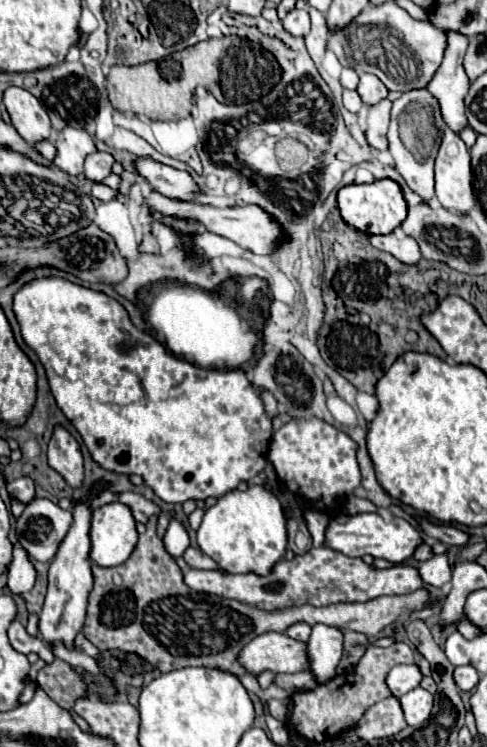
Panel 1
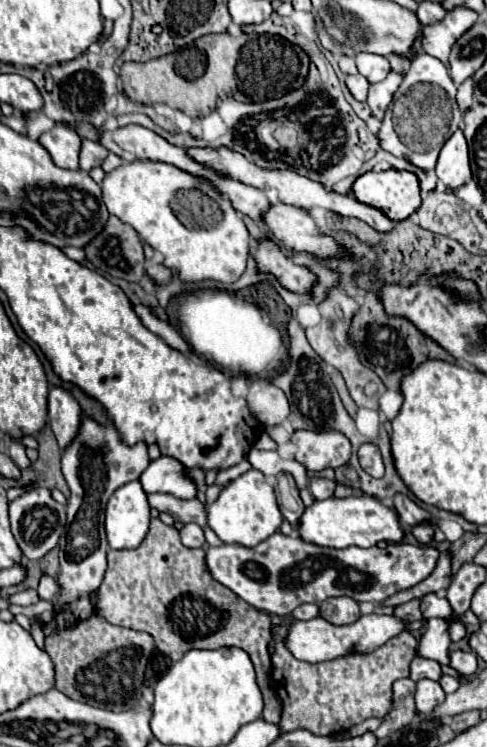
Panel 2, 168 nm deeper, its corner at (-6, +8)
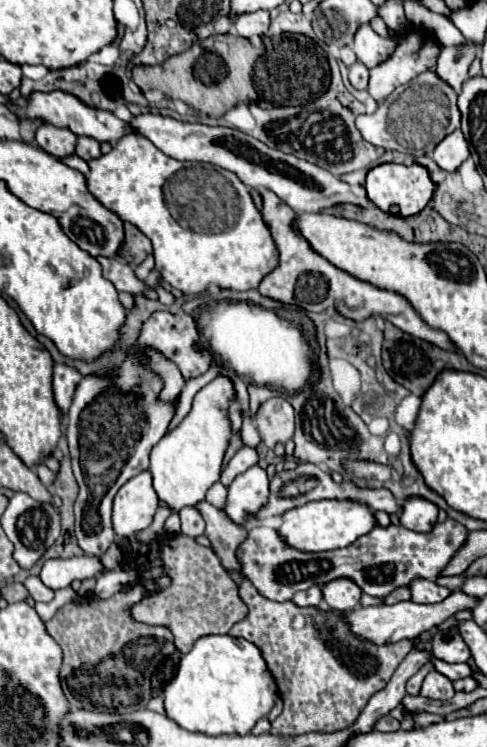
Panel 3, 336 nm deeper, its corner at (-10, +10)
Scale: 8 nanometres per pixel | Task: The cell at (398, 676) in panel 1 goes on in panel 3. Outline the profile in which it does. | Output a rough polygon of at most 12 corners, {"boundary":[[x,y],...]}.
{"boundary":[[435,659],[433,669],[451,681],[469,677],[467,663],[445,663]]}

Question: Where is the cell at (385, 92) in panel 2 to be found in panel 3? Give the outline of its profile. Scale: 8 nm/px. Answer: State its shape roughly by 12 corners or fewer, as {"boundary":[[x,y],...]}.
{"boundary":[[411,29],[395,53],[371,69],[369,95],[385,101],[439,55],[437,39]]}

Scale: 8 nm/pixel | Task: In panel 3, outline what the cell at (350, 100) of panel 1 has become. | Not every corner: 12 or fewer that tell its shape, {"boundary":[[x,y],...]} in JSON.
{"boundary":[[363,63],[349,67],[349,81],[355,89],[365,89],[369,69]]}

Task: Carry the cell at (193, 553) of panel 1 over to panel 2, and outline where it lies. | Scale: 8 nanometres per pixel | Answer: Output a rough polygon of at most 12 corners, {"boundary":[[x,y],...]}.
{"boundary":[[187,523],[179,531],[185,547],[203,547],[203,529]]}

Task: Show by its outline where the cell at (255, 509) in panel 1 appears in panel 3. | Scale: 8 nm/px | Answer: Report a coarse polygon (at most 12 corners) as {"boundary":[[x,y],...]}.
{"boundary":[[255,465],[229,485],[225,515],[247,525],[269,499],[269,477]]}

